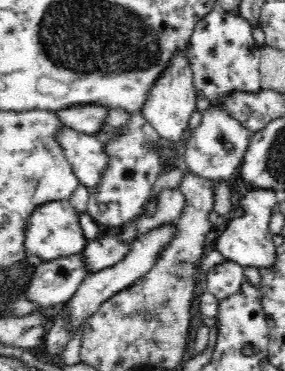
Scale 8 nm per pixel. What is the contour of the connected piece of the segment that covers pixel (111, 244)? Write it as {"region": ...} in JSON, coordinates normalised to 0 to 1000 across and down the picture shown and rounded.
{"region":[[[354,636],[351,647],[305,647],[291,677],[309,728],[347,733],[347,728],[393,720],[439,695],[460,666],[463,655],[453,663],[446,652],[425,652],[414,639],[361,642]]]}

